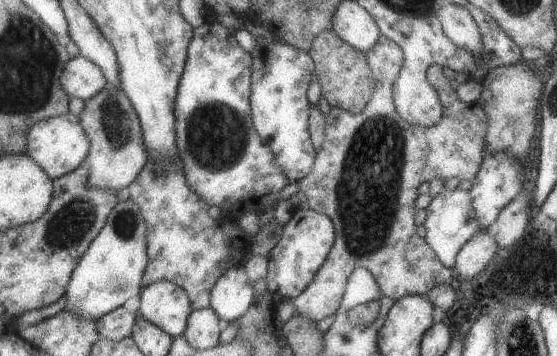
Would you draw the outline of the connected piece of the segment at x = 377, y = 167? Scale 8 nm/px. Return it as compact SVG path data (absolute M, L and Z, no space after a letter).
M380 35L376 43L364 54L375 81L372 97L358 114L351 114L342 108L330 108L330 112L325 117L326 127L322 147L315 153L308 175L298 180L299 190L307 199L305 207L328 216L335 231L332 247L315 273L314 279L300 295L290 300L295 307L294 314L299 313L313 322L335 313L348 276L355 267L367 269L377 281L379 290L394 301L412 294L422 295L434 284L451 285L455 280L454 271L440 263L425 239L416 234L415 188L424 181L429 182L432 178L441 180L456 178L460 181L466 179L470 182L476 175L483 157L484 136L487 128L484 110L482 111L476 103L463 102L456 95L448 84L449 79L444 77L441 66L430 64L426 75L428 83L435 88L440 100L441 116L434 125L422 128L402 119L391 98L392 82L396 79L403 62L403 53L398 45Z

